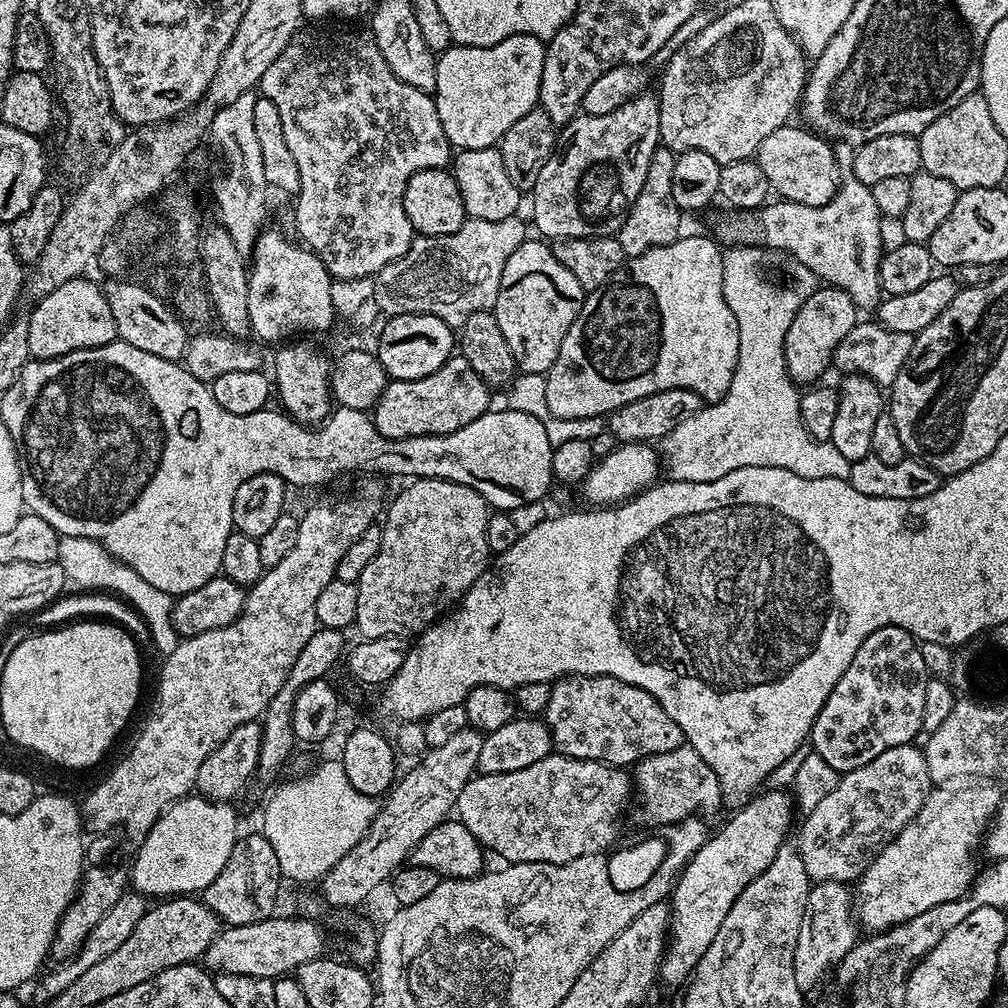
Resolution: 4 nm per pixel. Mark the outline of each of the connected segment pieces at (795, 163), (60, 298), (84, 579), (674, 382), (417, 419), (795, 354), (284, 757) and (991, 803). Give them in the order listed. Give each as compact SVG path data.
M792 127L774 130L774 134L770 134L760 143L754 159L766 174L769 189L775 195L777 192L781 201L802 206L826 206L826 202L836 197L842 183L840 164L836 161L835 150L832 149L835 147L825 137L807 127Z
M81 278L71 280L58 290L35 301L32 313L26 316L30 330L30 354L37 360L53 360L79 348L97 348L111 344L117 339L114 326L114 314L110 314L110 302L104 295L104 289L98 283Z
M61 536L58 542L58 562L65 577L80 587L77 589L99 590L123 600L144 621L155 651L157 648L160 654L167 654L176 649L178 637L176 627L172 625L173 597L158 590L158 586L150 586L150 582L146 582L138 570L130 570L130 566L120 563L102 545L85 536Z
M684 234L666 246L633 256L626 264L628 280L613 278L603 288L585 295L578 318L574 318L566 338L562 338L562 350L554 366L546 373L544 408L549 417L607 417L638 398L671 388L690 390L704 402L723 400L736 373L738 322L734 322L734 310L726 304L724 252L708 236Z
M461 354L449 356L434 374L413 380L389 379L371 413L376 429L386 438L401 440L411 436L441 436L462 426L470 426L474 418L489 411L492 400L490 385Z
M820 286L817 292L803 297L800 308L794 314L794 322L790 322L790 330L786 330L784 339L784 357L788 363L788 376L797 385L812 386L816 380L832 364L832 356L836 353L838 342L850 334L850 330L858 323L858 309L855 302L846 294L846 290L831 286Z
M317 627L316 633L310 638L310 642L306 642L305 648L298 653L298 658L294 658L294 666L290 666L290 674L286 674L286 682L282 686L282 690L278 690L278 694L274 694L274 698L270 698L270 706L266 706L262 723L262 750L258 750L258 766L256 767L255 783L272 784L277 783L276 775L284 768L284 763L288 760L288 755L292 752L292 747L297 747L298 741L294 730L292 729L292 715L294 714L294 698L298 698L300 688L302 686L310 686L310 682L315 680L323 680L329 674L328 671L335 666L336 663L341 663L342 657L346 652L346 643L344 644L345 633L338 628L321 628Z
M980 782L977 788L936 786L929 792L922 810L911 820L901 833L888 841L873 855L868 868L860 875L854 888L854 916L859 927L865 933L884 932L896 924L906 922L910 918L918 918L918 914L926 914L926 910L934 910L934 906L942 906L942 902L954 902L959 896L967 896L977 875L976 860L972 855L976 847L981 847L986 836L986 829L1000 806L1002 793L991 788L988 782Z

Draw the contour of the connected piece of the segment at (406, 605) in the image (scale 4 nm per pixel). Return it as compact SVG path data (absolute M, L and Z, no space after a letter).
M416 478L413 479L409 484L412 485L410 485L409 488L402 489L401 492L393 498L392 505L390 505L389 508L386 508L386 511L383 513L382 520L385 520L385 524L382 524L382 531L380 533L380 549L378 550L378 554L374 559L371 560L371 562L369 562L369 564L366 566L366 570L362 570L360 579L355 583L356 589L358 590L358 614L356 615L354 628L355 631L358 630L361 632L359 635L365 640L369 640L370 638L386 638L387 636L402 636L405 638L412 638L423 632L424 629L432 627L432 625L436 623L438 617L441 615L442 609L440 609L440 607L442 607L444 603L448 603L448 606L455 606L459 604L460 601L464 599L464 595L466 595L466 593L468 593L470 590L470 586L474 586L476 579L478 579L480 575L483 574L485 568L489 567L490 564L490 553L488 551L488 543L486 542L486 522L488 521L488 517L490 515L490 506L486 501L484 501L482 494L478 494L474 490L470 490L470 486L462 486L458 482L450 482L449 480L421 480Z

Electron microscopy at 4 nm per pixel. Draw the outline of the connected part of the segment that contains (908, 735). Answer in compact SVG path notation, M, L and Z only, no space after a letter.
M894 626L874 630L854 654L854 662L846 666L846 674L838 678L830 698L826 698L812 727L811 751L843 774L874 762L878 754L886 754L894 746L913 743L924 726L922 710L926 707L929 679L916 637Z

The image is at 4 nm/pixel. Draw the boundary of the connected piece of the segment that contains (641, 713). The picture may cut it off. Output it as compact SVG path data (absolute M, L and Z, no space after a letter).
M561 676L552 684L550 702L542 719L552 729L553 749L559 755L575 760L597 760L613 766L632 766L648 756L666 754L666 750L674 750L685 743L684 732L678 722L674 722L674 718L662 710L662 706L649 692L613 676Z

